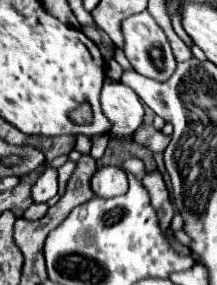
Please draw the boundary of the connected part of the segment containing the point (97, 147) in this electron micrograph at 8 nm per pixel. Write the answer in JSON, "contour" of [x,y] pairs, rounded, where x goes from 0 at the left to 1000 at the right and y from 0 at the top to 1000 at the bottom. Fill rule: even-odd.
{"contour":[[[488,467],[424,481],[424,530],[415,530],[415,544],[424,544],[433,558],[461,558],[461,551],[470,551],[470,537],[479,537],[479,523],[488,523],[488,509],[498,509],[498,488],[507,488],[507,481],[498,481]]]}

